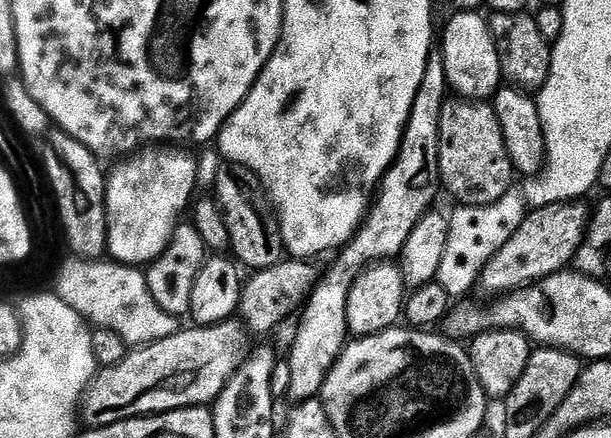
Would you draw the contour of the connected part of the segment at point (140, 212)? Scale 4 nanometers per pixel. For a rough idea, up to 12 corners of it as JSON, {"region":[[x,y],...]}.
{"region":[[180,148],[122,160],[105,186],[107,253],[145,267],[190,208]]}

